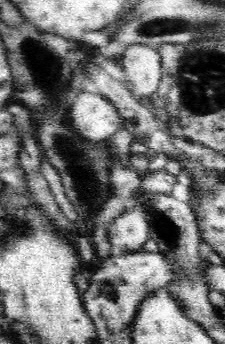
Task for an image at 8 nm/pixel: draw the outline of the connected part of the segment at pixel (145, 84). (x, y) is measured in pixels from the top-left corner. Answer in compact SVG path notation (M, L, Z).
M130 44L118 62L141 99L152 99L152 94L157 93L161 82L158 50L146 44Z

